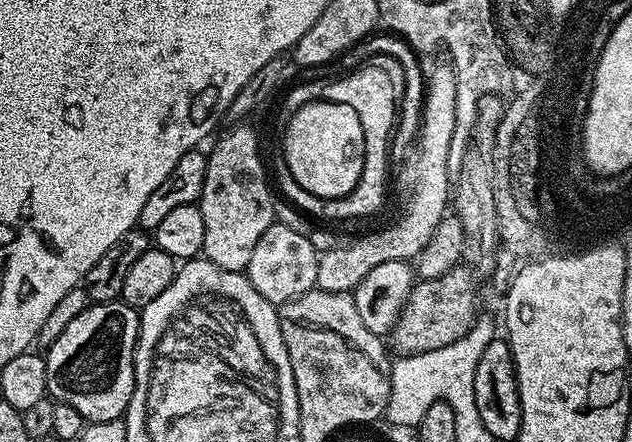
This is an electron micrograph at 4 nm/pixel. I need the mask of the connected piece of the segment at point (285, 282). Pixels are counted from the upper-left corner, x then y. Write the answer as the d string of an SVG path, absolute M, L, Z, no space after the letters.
M275 220L270 227L256 240L256 248L252 248L252 260L248 260L244 271L246 279L275 308L283 302L292 300L304 292L315 289L318 285L316 272L320 250L317 250L304 235L290 226L285 226L282 220Z

